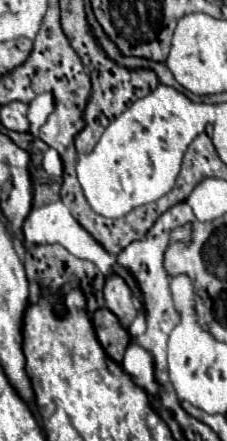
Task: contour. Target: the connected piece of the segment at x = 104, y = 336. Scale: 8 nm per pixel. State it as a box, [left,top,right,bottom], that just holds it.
[93,308,131,362]

